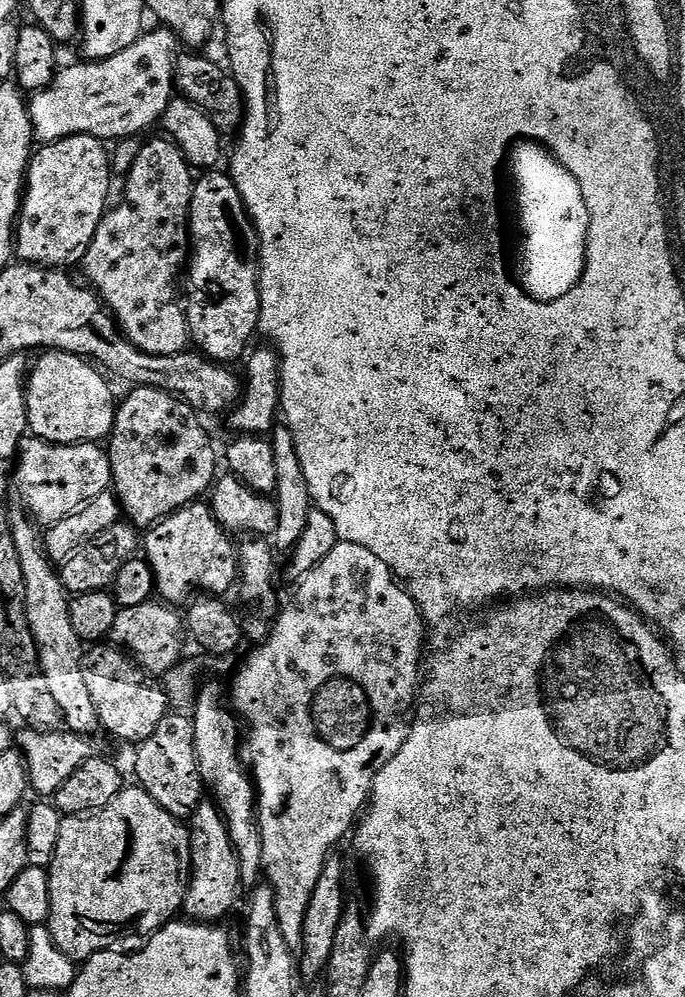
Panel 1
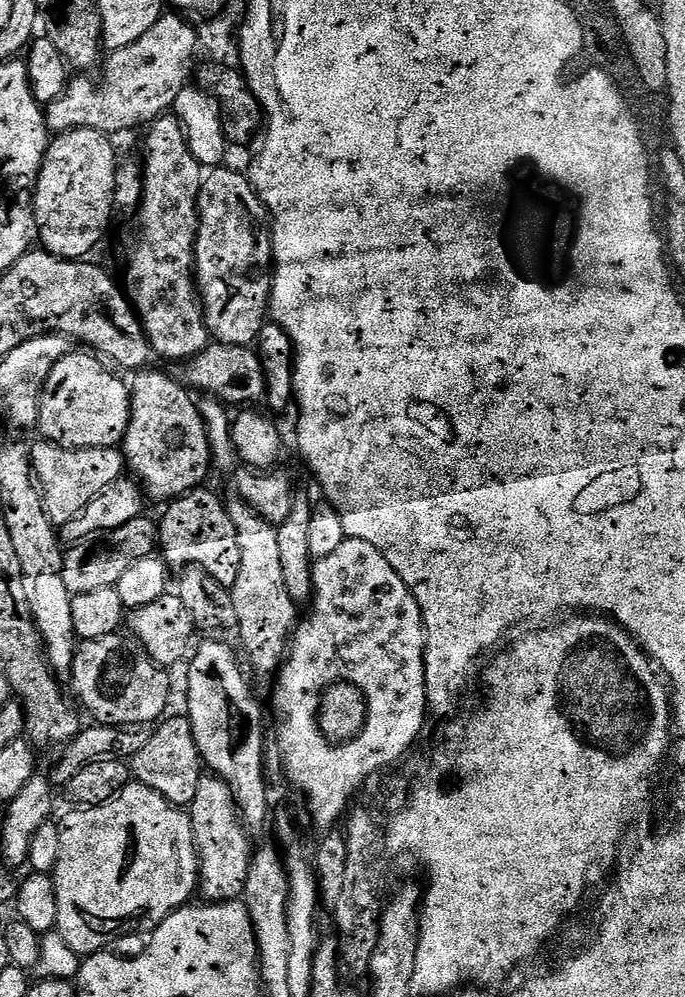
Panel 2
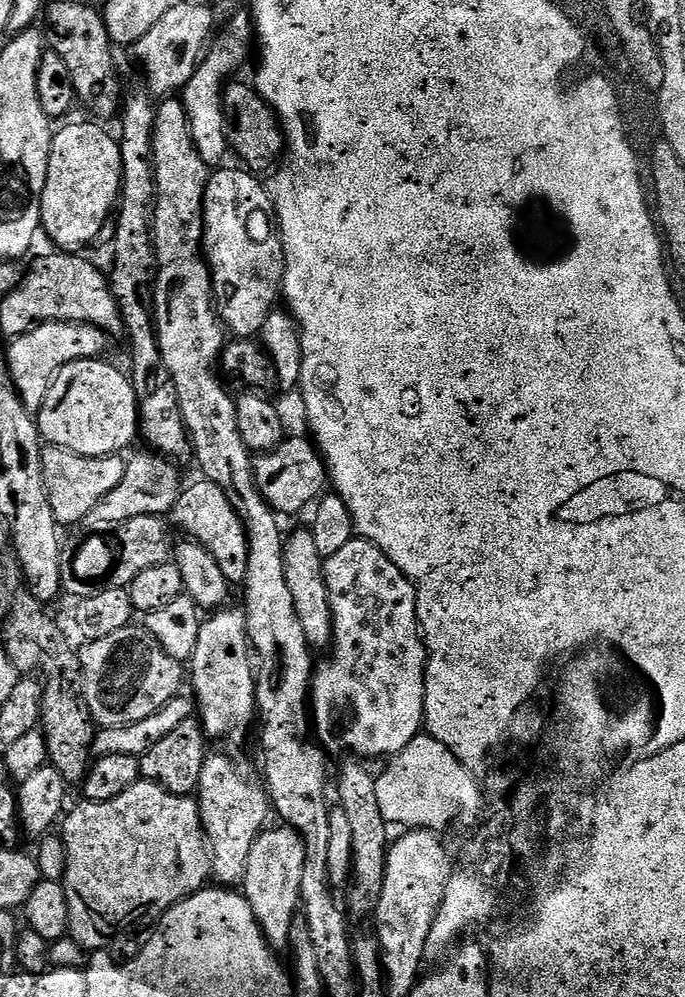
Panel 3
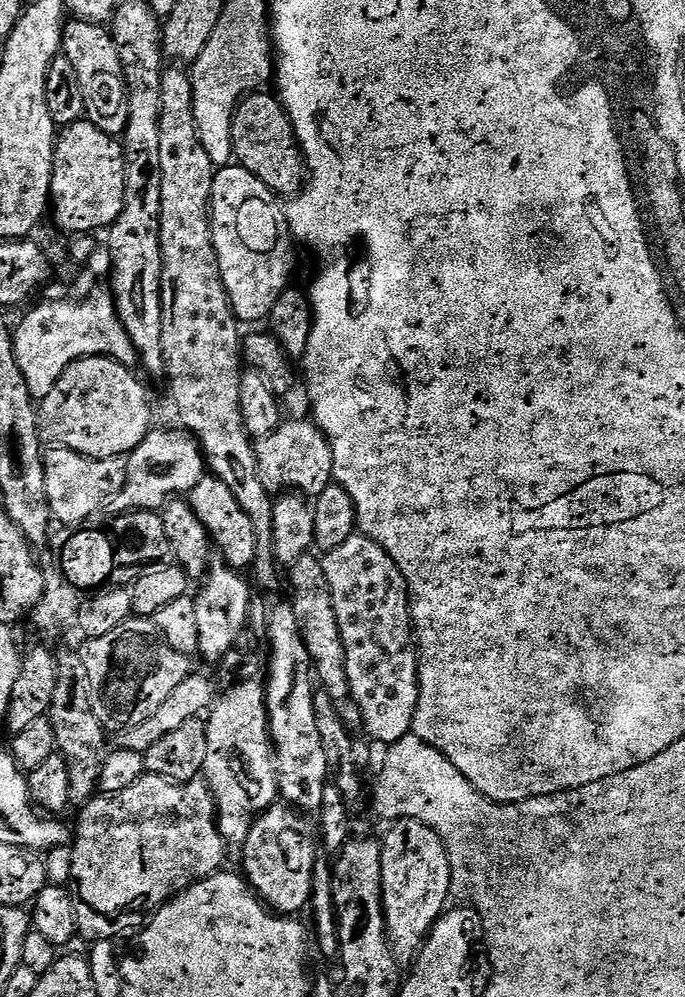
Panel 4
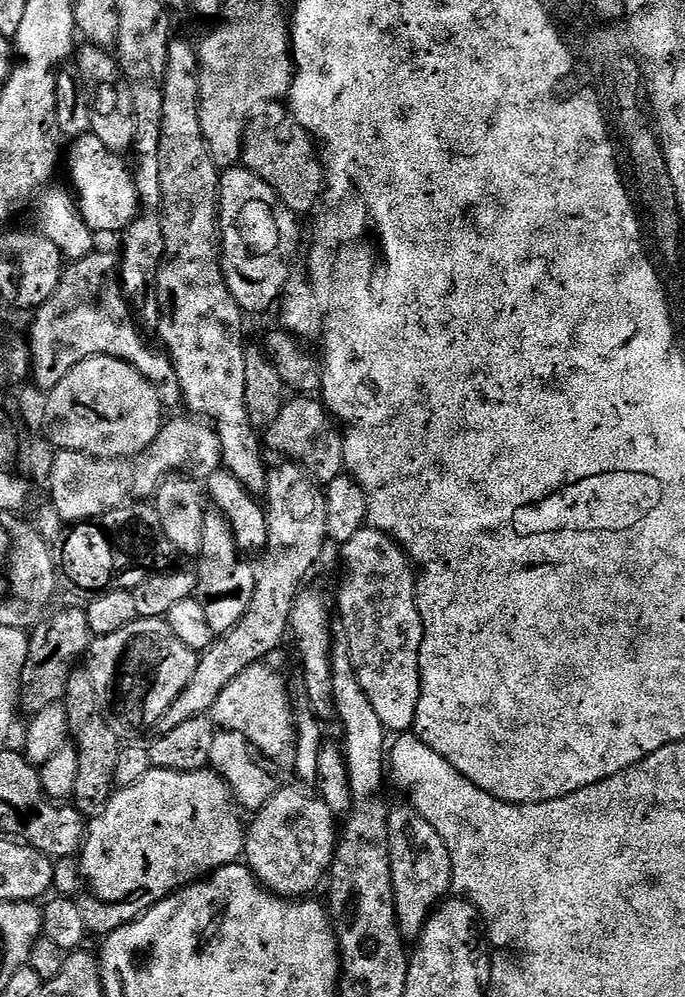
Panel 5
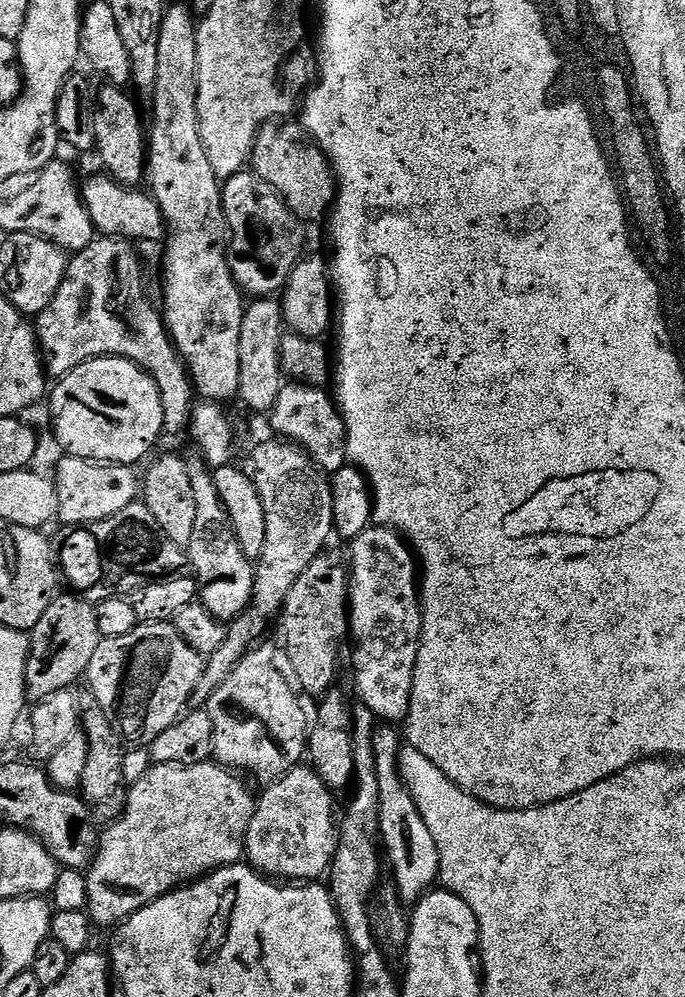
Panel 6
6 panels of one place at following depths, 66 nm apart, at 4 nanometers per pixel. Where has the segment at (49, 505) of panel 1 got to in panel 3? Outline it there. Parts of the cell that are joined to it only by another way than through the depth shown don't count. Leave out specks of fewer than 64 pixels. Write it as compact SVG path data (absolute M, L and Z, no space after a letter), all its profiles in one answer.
M44 448L44 485L50 498L50 506L56 515L56 523L79 525L122 482L126 460L123 455L115 456L79 456L65 448Z

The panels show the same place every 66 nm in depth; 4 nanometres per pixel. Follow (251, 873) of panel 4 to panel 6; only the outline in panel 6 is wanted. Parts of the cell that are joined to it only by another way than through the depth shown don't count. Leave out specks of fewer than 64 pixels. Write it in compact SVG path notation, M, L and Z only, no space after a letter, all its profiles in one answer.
M297 766L284 775L278 782L267 785L263 789L264 793L259 793L256 809L254 810L254 818L250 818L250 830L246 830L246 842L244 843L244 854L247 863L255 868L257 872L269 877L279 878L284 882L316 882L321 879L320 875L327 873L332 866L332 859L336 856L336 842L338 839L338 812L336 816L336 808L332 805L334 793L326 787L322 782L322 778L310 766Z

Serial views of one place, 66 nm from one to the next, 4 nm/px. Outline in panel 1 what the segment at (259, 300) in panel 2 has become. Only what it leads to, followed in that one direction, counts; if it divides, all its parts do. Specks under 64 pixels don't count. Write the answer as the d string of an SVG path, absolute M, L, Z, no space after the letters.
M208 170L204 176L192 185L192 201L190 202L190 269L192 268L192 301L187 301L188 330L195 347L203 352L209 360L217 362L233 362L240 355L243 357L253 343L252 335L257 335L260 326L260 235L256 232L256 225L248 214L248 207L244 205L242 194L238 194L238 186L232 181L231 175L224 170Z

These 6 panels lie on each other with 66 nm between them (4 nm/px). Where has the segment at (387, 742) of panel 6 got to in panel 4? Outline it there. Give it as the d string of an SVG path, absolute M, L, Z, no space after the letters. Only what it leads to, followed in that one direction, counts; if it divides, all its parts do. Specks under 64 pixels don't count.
M398 820L391 825L392 828L385 836L382 836L382 843L380 849L382 850L382 894L384 895L384 917L386 918L386 930L388 931L388 941L390 942L394 954L401 965L408 966L415 961L416 957L420 955L421 950L424 949L424 943L428 941L428 936L432 933L432 927L438 922L438 918L443 916L446 909L449 907L450 901L448 896L453 895L452 890L452 871L450 870L450 862L448 861L448 851L446 846L438 838L438 834L430 826L426 826L417 820Z

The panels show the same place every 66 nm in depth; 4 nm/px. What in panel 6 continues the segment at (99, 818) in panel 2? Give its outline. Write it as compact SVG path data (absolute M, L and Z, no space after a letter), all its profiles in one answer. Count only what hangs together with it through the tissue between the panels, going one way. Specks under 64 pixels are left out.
M215 762L206 764L153 764L138 783L129 787L128 801L124 807L124 813L103 829L98 840L96 856L92 859L92 863L86 872L88 878L88 906L86 911L97 925L119 925L127 920L133 912L142 910L147 904L152 904L160 896L165 896L168 892L187 885L189 882L195 882L215 872L218 868L226 868L230 864L239 864L245 859L246 830L250 830L250 818L254 818L257 797L254 792L252 796L251 790L239 778L241 779L233 769L225 768L224 765Z

